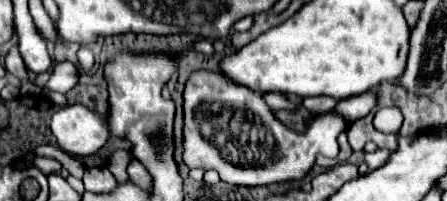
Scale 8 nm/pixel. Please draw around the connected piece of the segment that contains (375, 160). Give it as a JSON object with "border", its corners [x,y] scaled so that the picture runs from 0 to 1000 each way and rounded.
{"border":[[[843,736],[834,766],[817,766],[817,806],[821,806],[826,846],[839,846],[839,836],[852,836],[870,796],[875,766],[879,766],[879,746],[870,746],[870,736]]]}

